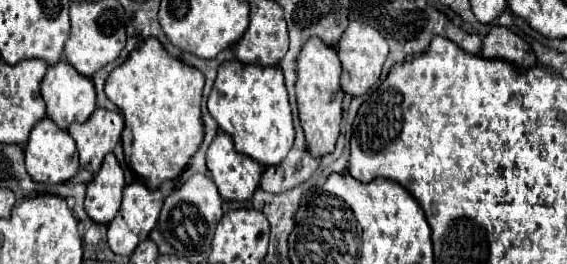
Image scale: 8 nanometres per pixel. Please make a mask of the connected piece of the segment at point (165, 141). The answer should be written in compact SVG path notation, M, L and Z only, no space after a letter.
M147 39L109 75L105 93L125 117L125 129L121 135L125 161L139 177L143 177L147 187L159 189L163 181L177 179L199 149L203 141L203 85L203 73L167 55L157 39Z

